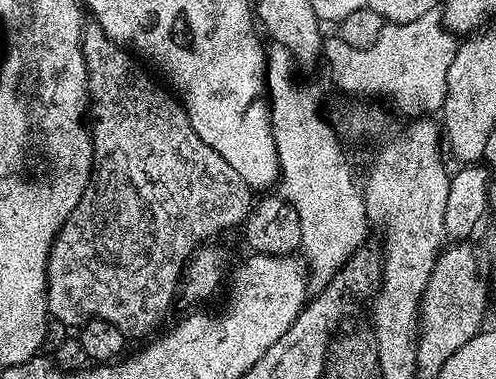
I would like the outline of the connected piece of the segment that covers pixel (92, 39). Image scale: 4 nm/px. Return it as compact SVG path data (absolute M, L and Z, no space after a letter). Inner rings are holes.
M90 22L83 27L82 53L86 59L88 127L90 138L94 142L94 169L90 172L90 184L84 190L82 201L74 207L72 214L58 232L54 245L50 247L50 257L46 263L46 310L53 319L69 326L81 326L89 320L103 320L112 322L112 326L119 328L127 338L146 336L169 314L170 307L174 304L174 295L177 292L179 295L180 292L184 265L190 257L207 242L213 241L210 239L217 232L226 232L237 224L238 227L245 225L246 216L252 207L252 199L250 200L252 190L244 182L244 178L240 178L240 174L236 174L236 170L232 170L232 166L228 166L228 162L224 162L224 158L216 154L216 150L200 142L200 138L191 130L189 122L186 121L186 113L183 112L181 105L176 103L175 97L161 83L153 84L146 77L147 69L127 49L113 44L99 24Z

